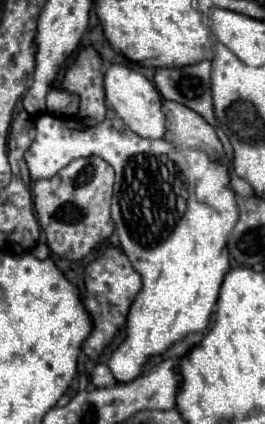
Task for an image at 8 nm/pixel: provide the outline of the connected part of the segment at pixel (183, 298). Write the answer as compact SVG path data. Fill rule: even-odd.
M42 114L36 120L36 138L26 150L26 164L32 180L52 178L74 158L100 156L116 170L114 196L112 196L112 220L122 244L124 254L142 276L142 290L130 306L126 318L126 338L110 354L108 368L118 384L128 384L142 374L144 364L152 356L162 356L172 344L192 332L202 332L208 326L210 314L218 300L218 292L224 274L230 268L230 254L226 250L226 236L238 222L236 196L230 190L230 174L226 166L208 160L198 150L174 150L166 140L148 140L134 134L120 118L106 118L92 128L76 128L74 120L58 118L54 114ZM182 202L186 202L188 214L182 216Z

